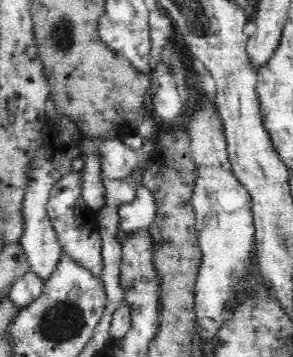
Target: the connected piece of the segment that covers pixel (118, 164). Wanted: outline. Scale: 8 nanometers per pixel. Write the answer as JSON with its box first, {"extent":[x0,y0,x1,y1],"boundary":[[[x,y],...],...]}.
{"extent":[99,139,155,179],"boundary":[[[105,139],[99,147],[102,175],[111,179],[125,179],[139,167],[147,164],[155,151],[155,142],[145,144],[139,150],[125,146],[122,140]]]}

